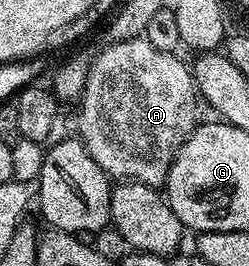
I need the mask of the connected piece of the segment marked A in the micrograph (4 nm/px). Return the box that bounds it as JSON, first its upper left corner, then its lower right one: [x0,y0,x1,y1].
[78,37,198,189]

